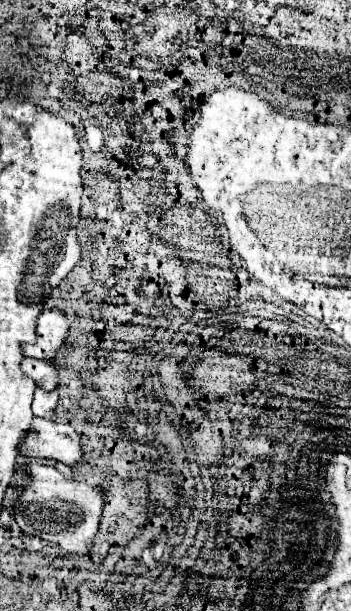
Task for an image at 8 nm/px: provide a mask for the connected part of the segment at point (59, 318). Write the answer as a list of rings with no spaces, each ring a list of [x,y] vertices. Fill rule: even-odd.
[[[56,307],[44,309],[42,315],[38,317],[36,343],[24,345],[24,355],[36,357],[36,359],[54,359],[56,351],[66,341],[68,331],[70,331],[70,323],[66,321],[64,311]]]

